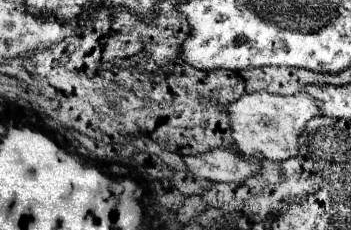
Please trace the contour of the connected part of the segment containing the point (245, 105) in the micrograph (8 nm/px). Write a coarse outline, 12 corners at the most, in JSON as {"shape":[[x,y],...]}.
{"shape":[[252,93],[228,107],[234,145],[270,161],[300,155],[320,101]]}

